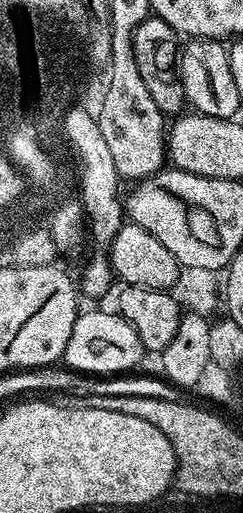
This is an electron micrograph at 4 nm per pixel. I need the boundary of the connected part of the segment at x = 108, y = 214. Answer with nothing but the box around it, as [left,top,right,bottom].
[64,104,126,249]

